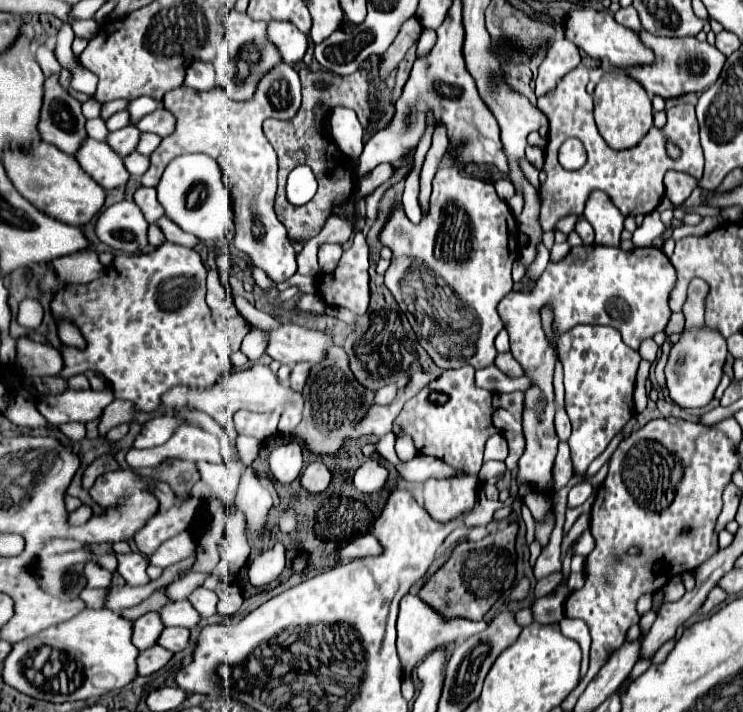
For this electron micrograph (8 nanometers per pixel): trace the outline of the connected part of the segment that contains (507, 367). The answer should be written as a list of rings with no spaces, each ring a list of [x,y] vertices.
[[[499,353],[495,357],[495,367],[499,367],[509,377],[519,377],[523,373],[523,369],[519,369],[519,363],[513,359],[511,353]]]

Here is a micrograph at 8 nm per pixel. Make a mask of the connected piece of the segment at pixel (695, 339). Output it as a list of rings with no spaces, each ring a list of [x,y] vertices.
[[[709,327],[683,331],[679,343],[671,347],[669,361],[665,367],[671,399],[679,407],[705,407],[713,399],[713,393],[721,381],[725,357],[727,357],[727,343],[717,331],[711,331]]]

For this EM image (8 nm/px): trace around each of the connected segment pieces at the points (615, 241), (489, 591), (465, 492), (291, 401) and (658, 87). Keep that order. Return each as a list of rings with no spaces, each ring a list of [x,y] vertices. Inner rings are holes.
[[[593,191],[589,195],[585,203],[585,219],[595,229],[595,243],[619,247],[619,235],[623,231],[623,215],[603,191]]]
[[[511,523],[503,531],[489,533],[481,541],[461,541],[457,543],[451,559],[423,585],[419,597],[425,603],[431,603],[437,611],[443,611],[447,617],[467,617],[481,621],[483,615],[495,605],[495,601],[515,587],[517,575],[517,541],[519,525]]]
[[[477,475],[445,481],[429,479],[423,485],[427,513],[439,523],[449,523],[461,515],[471,513],[477,501],[477,483]]]
[[[253,365],[247,371],[233,371],[229,373],[223,381],[215,383],[209,389],[199,389],[199,391],[191,391],[187,387],[173,387],[171,391],[167,391],[163,395],[163,405],[169,409],[179,409],[179,407],[195,407],[199,411],[205,411],[207,415],[211,415],[217,423],[221,423],[223,427],[229,425],[229,419],[233,417],[233,413],[237,409],[249,409],[249,411],[273,411],[273,409],[282,409],[280,418],[279,432],[291,432],[301,421],[303,417],[303,393],[293,391],[291,385],[285,385],[277,379],[277,375],[265,367],[265,365]]]
[[[643,29],[639,35],[643,37],[643,43],[655,51],[657,61],[649,67],[629,67],[627,73],[633,75],[647,91],[663,99],[705,91],[711,83],[715,83],[725,63],[725,55],[715,45],[709,45],[707,41],[701,43],[695,37],[655,37]]]

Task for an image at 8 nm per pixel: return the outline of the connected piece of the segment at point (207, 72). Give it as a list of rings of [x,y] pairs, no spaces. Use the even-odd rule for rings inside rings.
[[[191,63],[187,67],[187,79],[185,85],[197,91],[211,91],[215,87],[215,69],[211,63]]]

